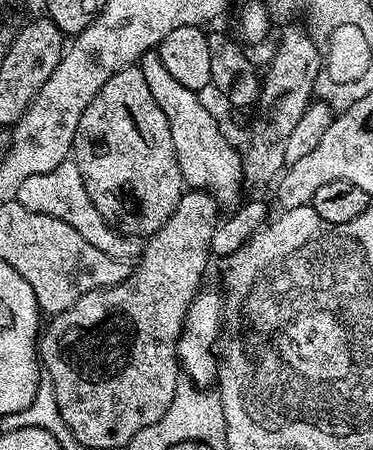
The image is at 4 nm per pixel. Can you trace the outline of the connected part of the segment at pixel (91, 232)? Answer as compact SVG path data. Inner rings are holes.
M71 159L58 163L54 171L46 171L43 175L33 175L30 179L25 179L22 187L18 187L16 202L35 213L54 215L54 219L62 219L70 223L70 227L74 227L78 235L83 235L92 246L98 247L98 251L110 255L110 259L122 259L132 263L144 250L145 242L139 236L127 237L126 234L119 233L112 226L115 224L104 217L102 211L98 211L98 207L94 207L94 199L86 195L86 183L82 179L82 171L78 171L75 161Z

